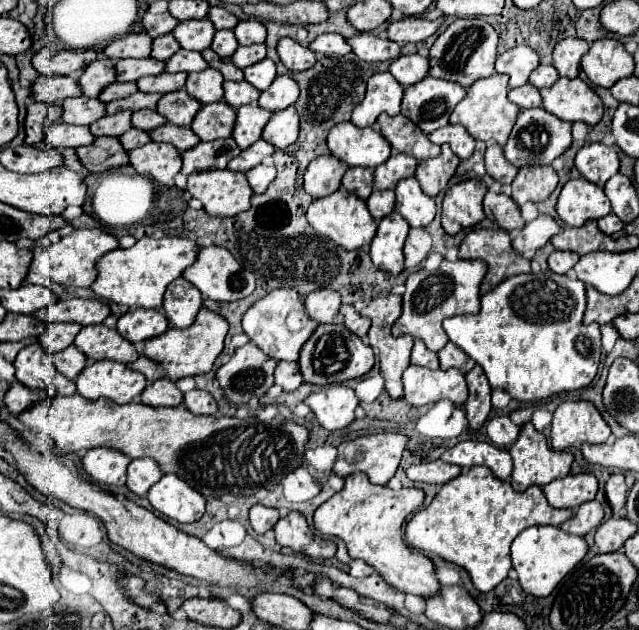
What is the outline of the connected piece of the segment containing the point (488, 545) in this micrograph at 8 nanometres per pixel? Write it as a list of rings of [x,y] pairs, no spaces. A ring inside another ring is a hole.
[[[471,467],[469,471],[461,473],[453,481],[447,481],[441,487],[441,491],[435,495],[431,505],[413,515],[413,519],[405,527],[405,537],[413,547],[435,553],[441,559],[455,563],[455,565],[463,567],[465,571],[469,571],[473,585],[481,593],[487,593],[507,577],[507,573],[511,569],[509,547],[523,529],[531,527],[531,525],[561,525],[563,521],[571,519],[571,515],[573,515],[571,509],[551,507],[539,487],[529,487],[525,493],[519,493],[511,487],[509,481],[495,479],[491,475],[491,471],[487,471],[487,467]]]

